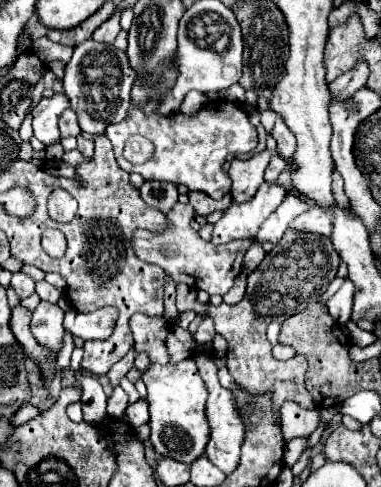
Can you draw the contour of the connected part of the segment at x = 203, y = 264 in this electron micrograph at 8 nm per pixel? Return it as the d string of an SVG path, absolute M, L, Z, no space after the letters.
M177 202L175 208L171 208L169 214L165 214L169 220L169 226L163 232L149 232L149 230L135 230L135 236L131 238L131 248L139 260L161 266L175 282L185 282L191 288L199 288L213 294L223 296L231 286L235 276L241 272L243 256L253 240L235 240L227 244L211 244L205 242L193 228L191 218L195 216L193 208L189 204Z

